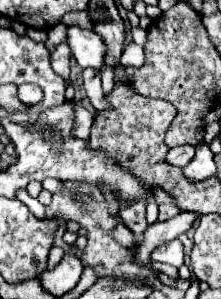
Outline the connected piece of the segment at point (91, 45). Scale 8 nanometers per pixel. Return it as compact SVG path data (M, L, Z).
M71 25L67 27L67 39L69 49L73 53L73 57L77 59L77 63L85 69L85 67L103 67L103 53L105 53L105 45L103 41L97 37L97 33Z

